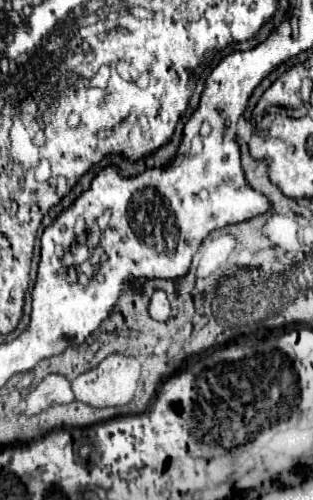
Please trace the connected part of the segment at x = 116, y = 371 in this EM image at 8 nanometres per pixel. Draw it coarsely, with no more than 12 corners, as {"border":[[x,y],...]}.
{"border":[[107,356],[73,380],[79,402],[95,408],[133,400],[141,364]]}

